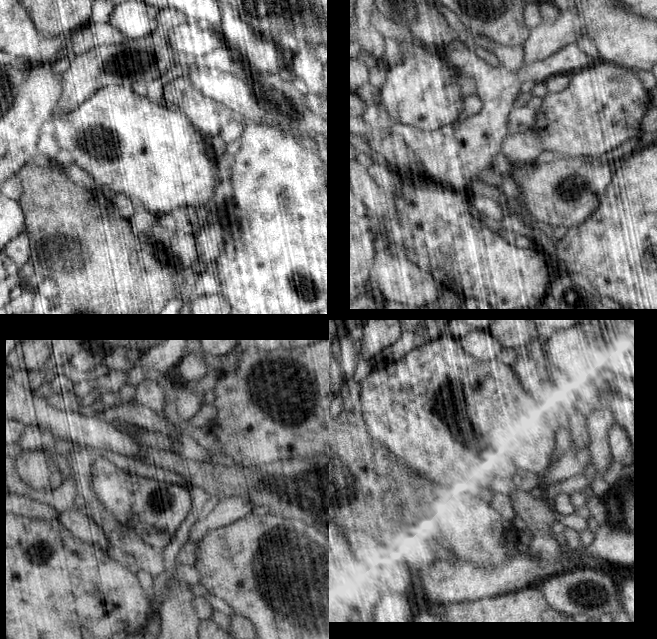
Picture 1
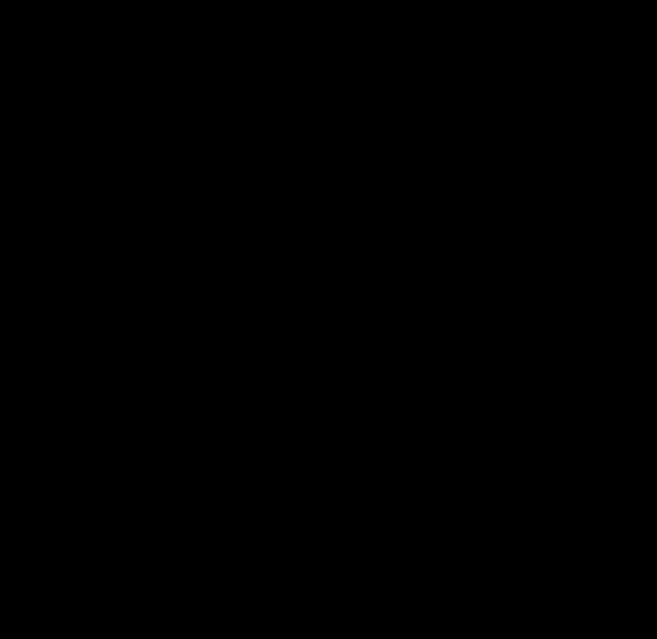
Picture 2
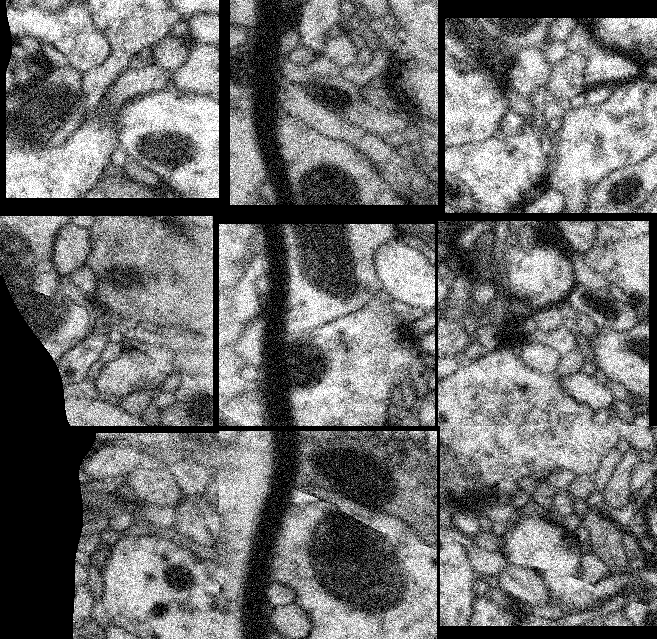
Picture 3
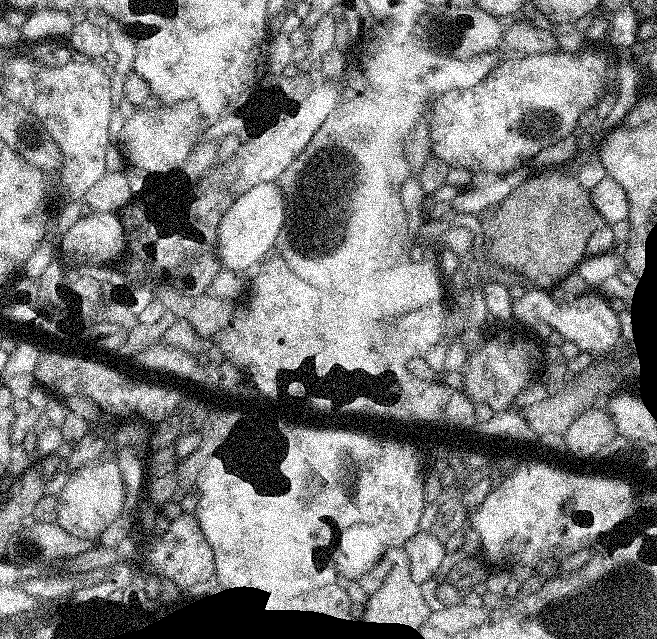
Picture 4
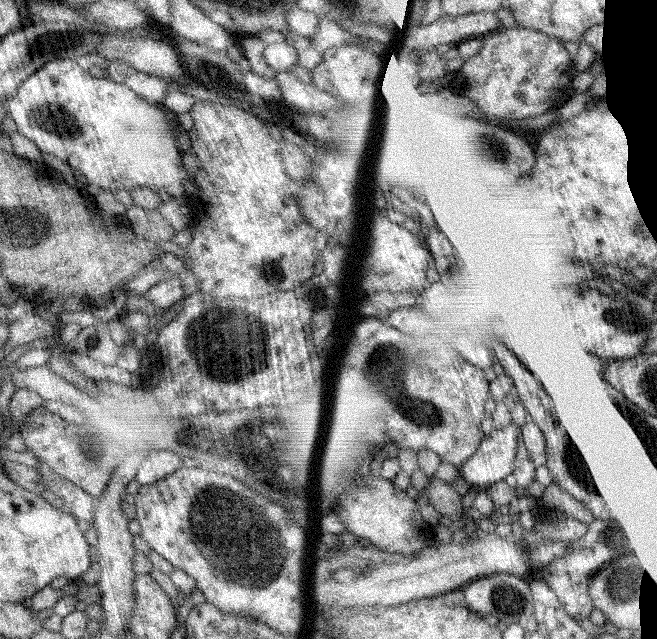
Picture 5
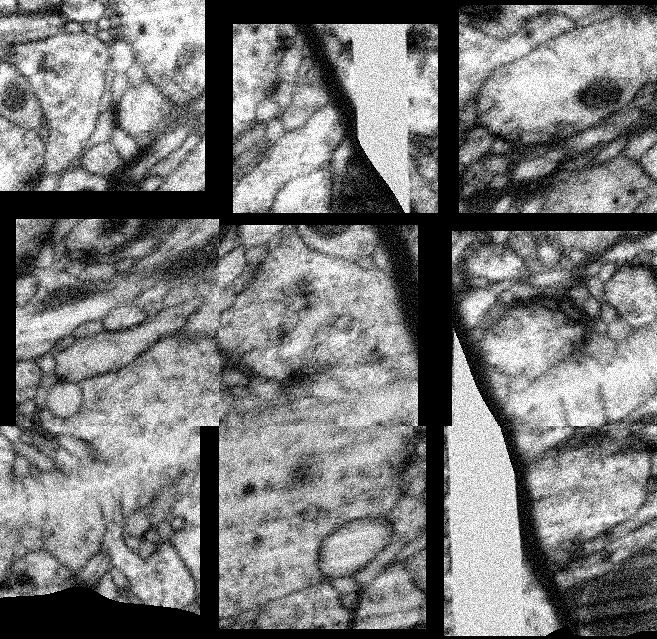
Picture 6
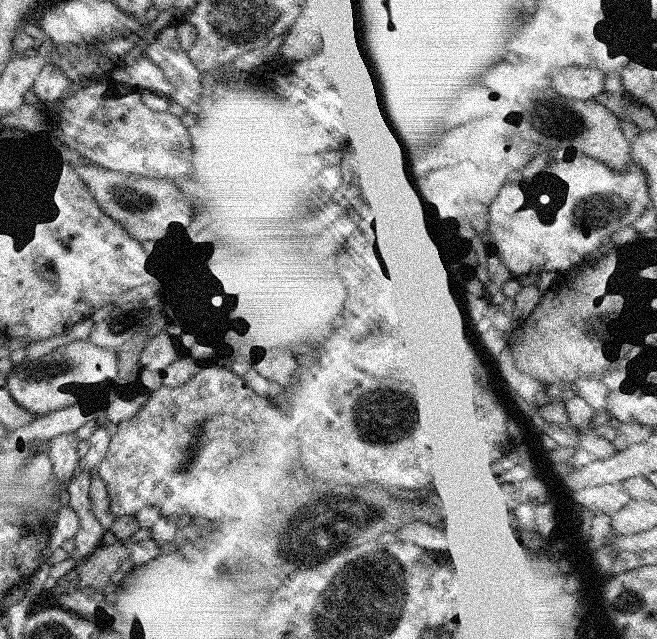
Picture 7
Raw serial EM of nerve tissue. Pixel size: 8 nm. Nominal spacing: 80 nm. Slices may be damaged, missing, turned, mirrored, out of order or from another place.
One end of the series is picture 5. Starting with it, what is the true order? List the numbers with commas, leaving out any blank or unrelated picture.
5, 1, 7, 3, 4, 6

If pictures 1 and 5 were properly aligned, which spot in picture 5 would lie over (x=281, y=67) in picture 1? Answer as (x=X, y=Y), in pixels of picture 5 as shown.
(x=226, y=44)

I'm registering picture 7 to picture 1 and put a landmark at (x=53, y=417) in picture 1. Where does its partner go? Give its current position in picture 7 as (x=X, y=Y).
(x=614, y=466)

